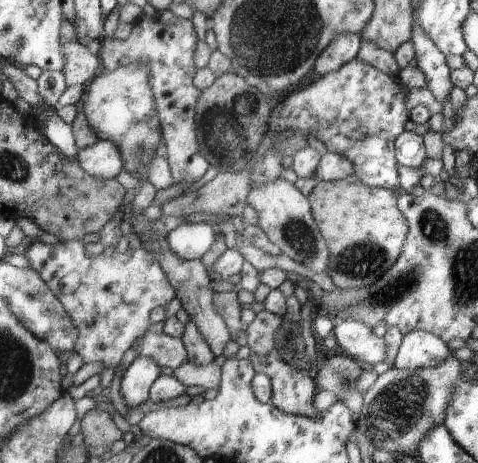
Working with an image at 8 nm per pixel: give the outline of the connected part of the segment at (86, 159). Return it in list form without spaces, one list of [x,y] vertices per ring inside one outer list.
[[[99,140],[88,148],[80,149],[77,159],[90,176],[104,180],[116,179],[124,166],[118,144],[112,144],[110,140]]]

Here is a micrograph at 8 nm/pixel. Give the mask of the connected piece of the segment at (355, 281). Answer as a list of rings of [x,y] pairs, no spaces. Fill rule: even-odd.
[[[353,174],[338,181],[318,181],[309,201],[314,221],[328,242],[330,267],[327,273],[337,288],[370,287],[397,263],[409,226],[398,209],[392,189],[371,188]]]

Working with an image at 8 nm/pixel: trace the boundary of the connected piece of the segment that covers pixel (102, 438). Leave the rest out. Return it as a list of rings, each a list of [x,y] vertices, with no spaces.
[[[88,409],[81,419],[81,432],[84,435],[84,444],[89,446],[110,446],[123,437],[122,431],[116,427],[112,415],[100,409]]]

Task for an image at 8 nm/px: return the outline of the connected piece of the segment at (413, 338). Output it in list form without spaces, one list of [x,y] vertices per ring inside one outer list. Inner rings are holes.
[[[423,330],[410,331],[403,335],[393,366],[414,371],[440,364],[450,354],[447,343],[438,335]]]

